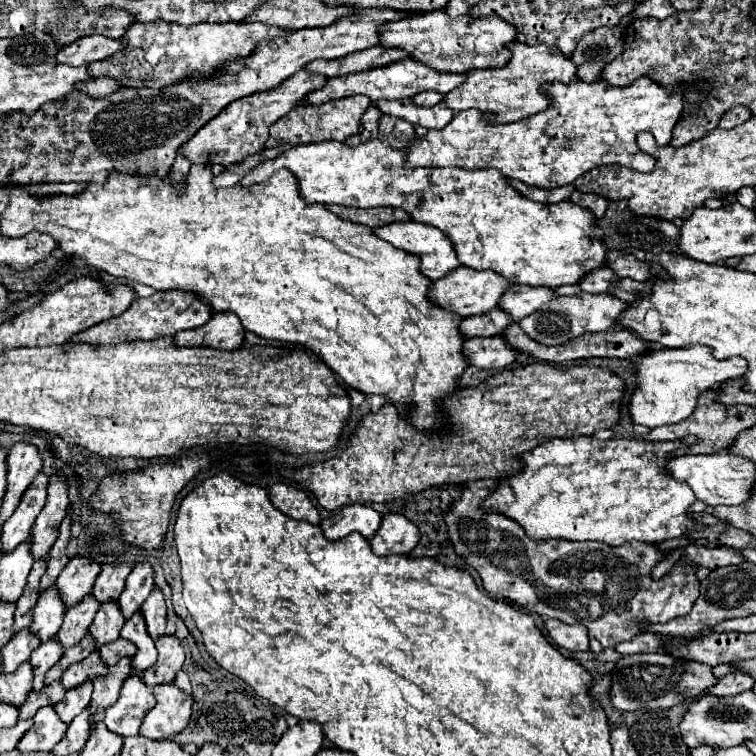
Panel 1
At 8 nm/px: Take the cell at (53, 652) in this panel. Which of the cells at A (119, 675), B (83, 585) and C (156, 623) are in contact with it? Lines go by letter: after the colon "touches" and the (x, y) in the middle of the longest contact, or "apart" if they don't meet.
A: apart
B: apart
C: apart

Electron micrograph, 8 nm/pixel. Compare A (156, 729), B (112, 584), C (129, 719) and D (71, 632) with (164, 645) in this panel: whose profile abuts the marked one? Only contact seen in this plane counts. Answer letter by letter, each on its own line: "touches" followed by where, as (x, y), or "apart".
A: touches (161, 683)
B: apart
C: touches (144, 682)
D: apart

